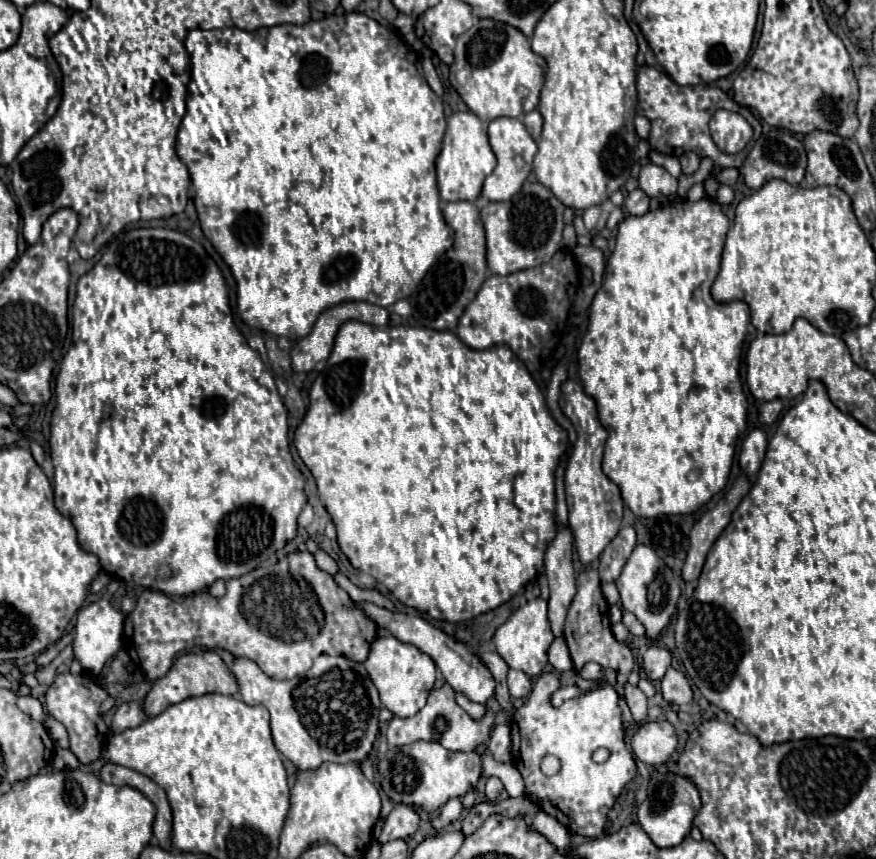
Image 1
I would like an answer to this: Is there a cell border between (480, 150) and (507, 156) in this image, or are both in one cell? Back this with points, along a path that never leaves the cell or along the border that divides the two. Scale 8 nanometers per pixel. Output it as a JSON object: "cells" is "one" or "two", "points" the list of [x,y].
{"cells":"two","points":[[481,198],[485,179],[492,174],[497,166],[496,155],[489,143],[487,124]]}

